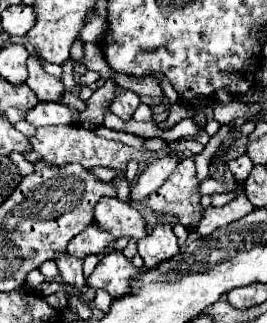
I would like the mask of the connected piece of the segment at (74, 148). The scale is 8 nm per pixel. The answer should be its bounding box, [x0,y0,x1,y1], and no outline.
[25,125,151,171]

